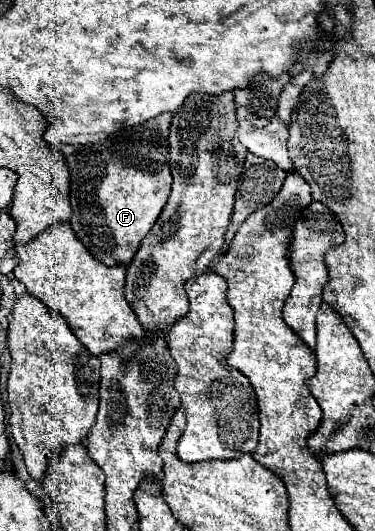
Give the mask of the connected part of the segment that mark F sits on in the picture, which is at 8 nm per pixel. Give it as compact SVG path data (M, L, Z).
M162 113L100 143L84 145L66 157L70 169L70 225L84 247L104 265L128 265L168 201L172 187L168 163L170 121L172 113Z

